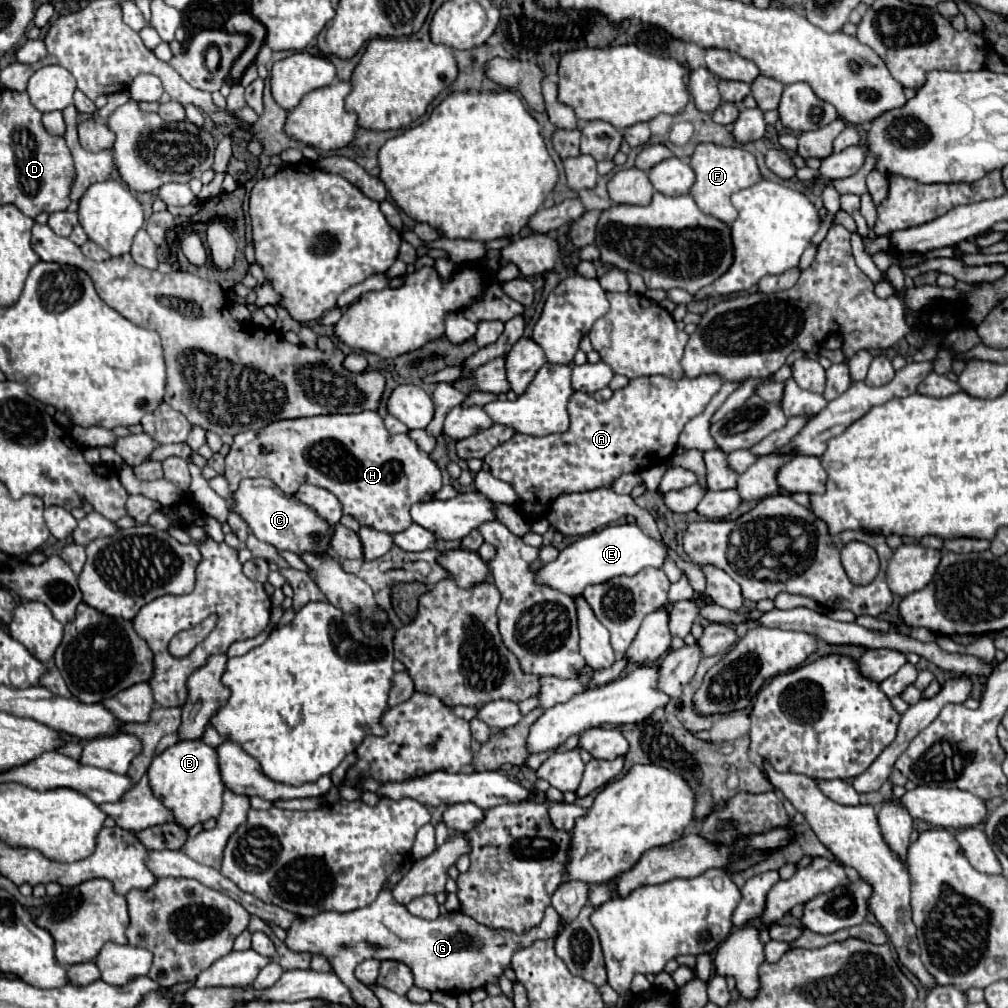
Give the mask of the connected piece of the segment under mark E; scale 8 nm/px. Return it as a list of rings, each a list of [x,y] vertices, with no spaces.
[[[636,523],[604,527],[598,533],[590,533],[558,553],[554,561],[538,571],[538,585],[550,585],[560,593],[580,597],[588,585],[606,583],[618,575],[636,575],[644,567],[662,567],[666,561],[666,545],[650,539]]]

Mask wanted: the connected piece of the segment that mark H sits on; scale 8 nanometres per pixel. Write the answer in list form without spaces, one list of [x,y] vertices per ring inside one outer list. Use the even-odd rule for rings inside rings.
[[[376,411],[272,421],[258,431],[236,435],[230,453],[226,455],[226,479],[230,483],[230,491],[236,491],[238,483],[246,477],[266,477],[288,495],[294,495],[302,483],[324,487],[338,497],[344,515],[354,517],[362,527],[372,527],[384,533],[404,531],[412,523],[408,513],[410,507],[420,501],[432,501],[432,495],[442,487],[442,473],[438,465],[420,451],[406,433],[390,435]]]

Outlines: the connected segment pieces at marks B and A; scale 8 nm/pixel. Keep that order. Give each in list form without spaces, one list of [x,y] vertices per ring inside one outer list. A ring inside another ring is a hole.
[[[200,739],[194,741],[178,741],[176,745],[168,747],[164,753],[156,755],[150,769],[148,769],[150,789],[170,805],[170,813],[174,813],[174,821],[190,829],[198,823],[204,823],[212,817],[220,815],[222,809],[222,793],[224,785],[220,779],[218,759],[214,747],[208,747]]]
[[[700,375],[696,379],[682,377],[680,381],[668,377],[636,377],[624,389],[614,391],[610,401],[596,401],[592,395],[576,391],[568,401],[570,429],[564,433],[552,433],[546,437],[528,437],[514,433],[510,441],[504,441],[494,451],[484,457],[484,463],[490,465],[490,473],[514,487],[518,495],[518,509],[530,519],[536,521],[548,513],[554,499],[562,493],[580,493],[600,487],[610,487],[624,473],[638,473],[652,465],[666,463],[664,459],[672,457],[678,447],[678,435],[682,433],[688,419],[702,413],[710,399],[720,391],[722,379],[718,375]]]

